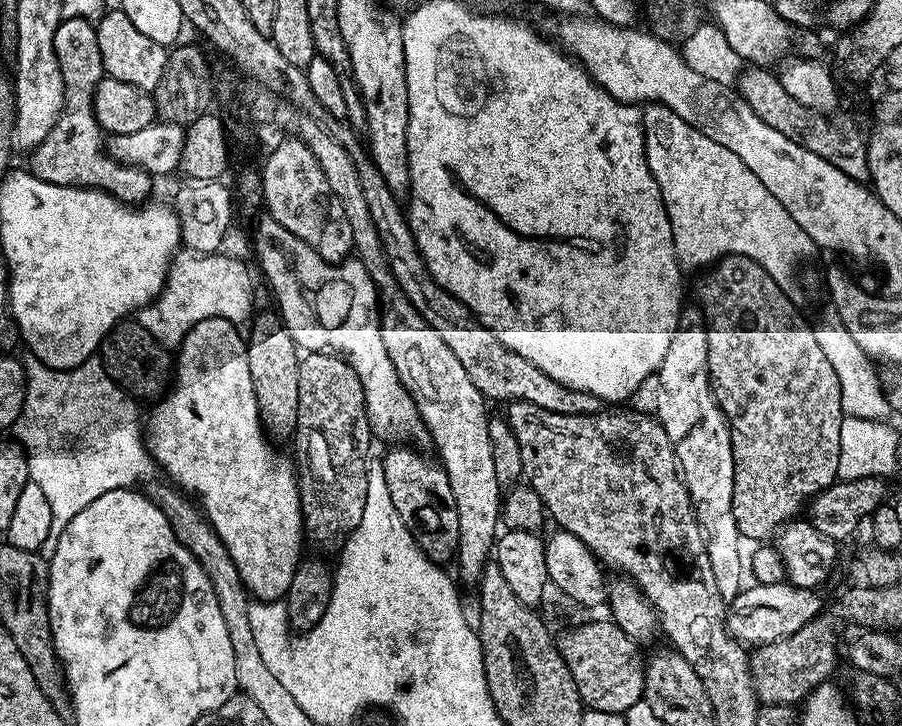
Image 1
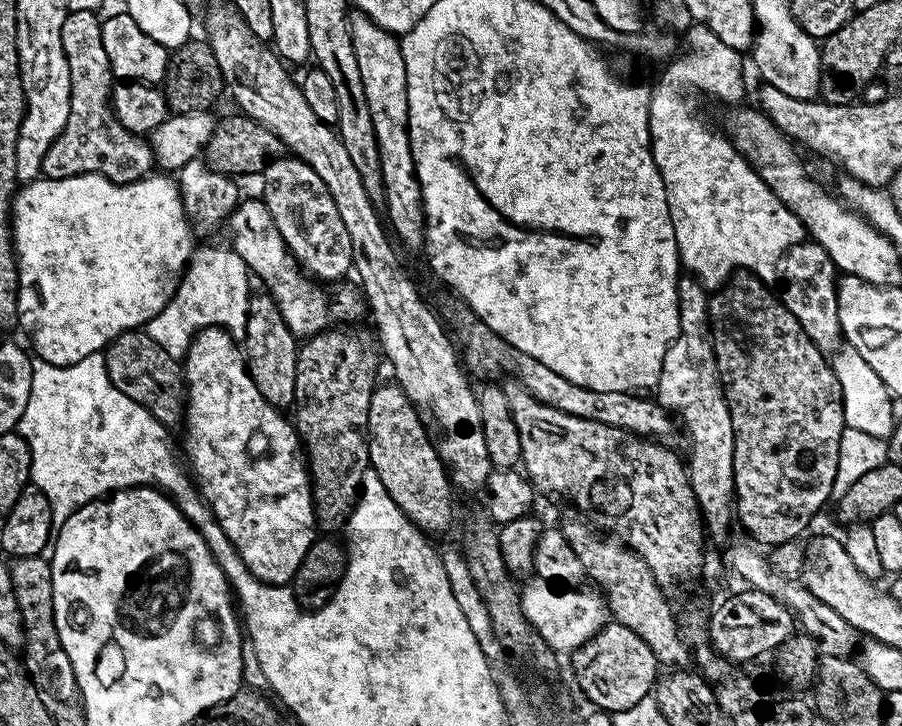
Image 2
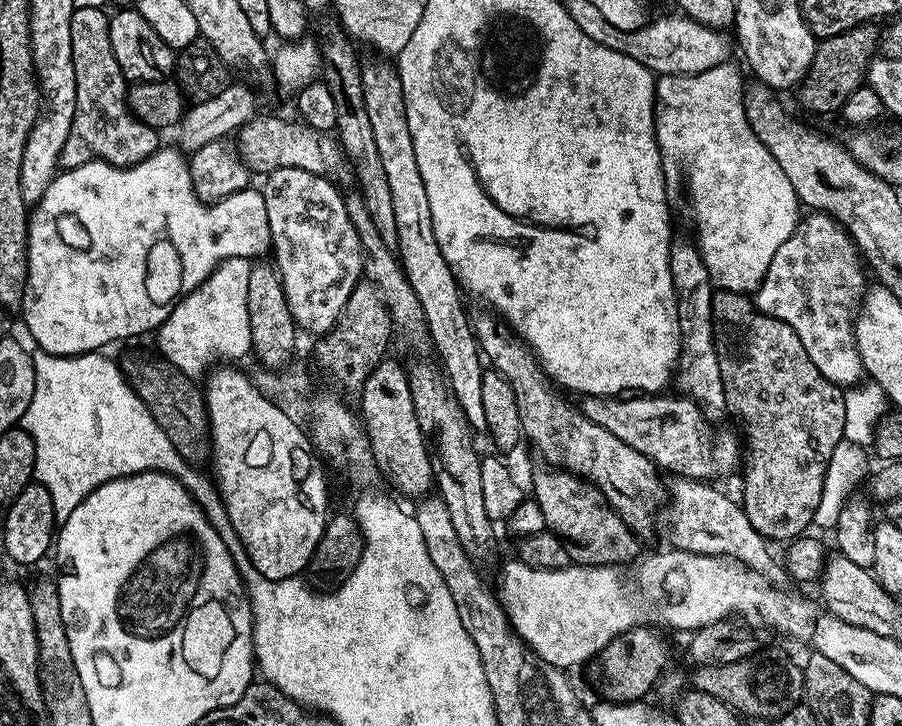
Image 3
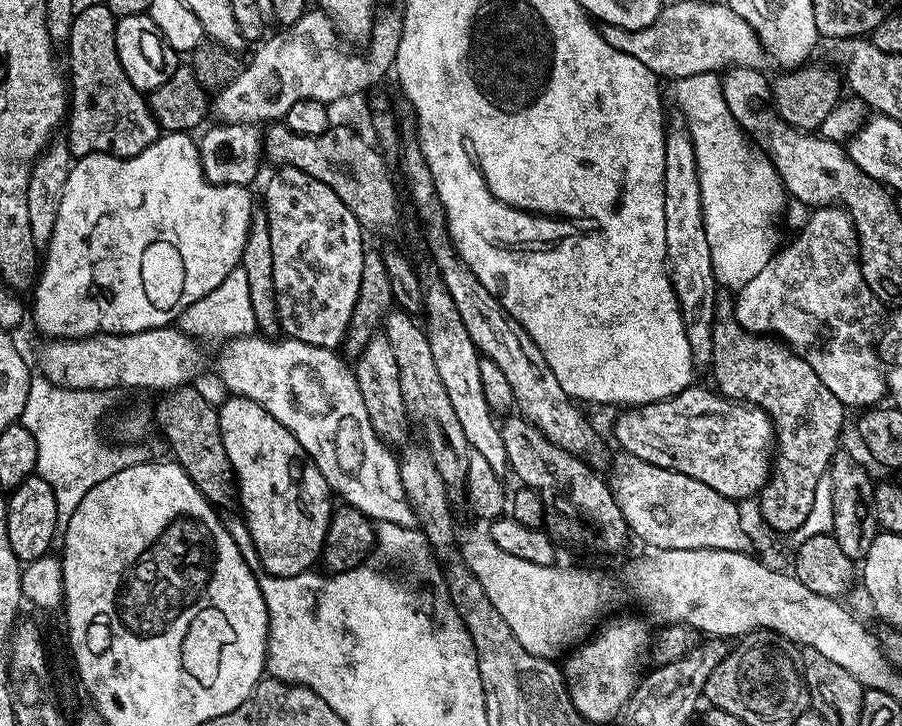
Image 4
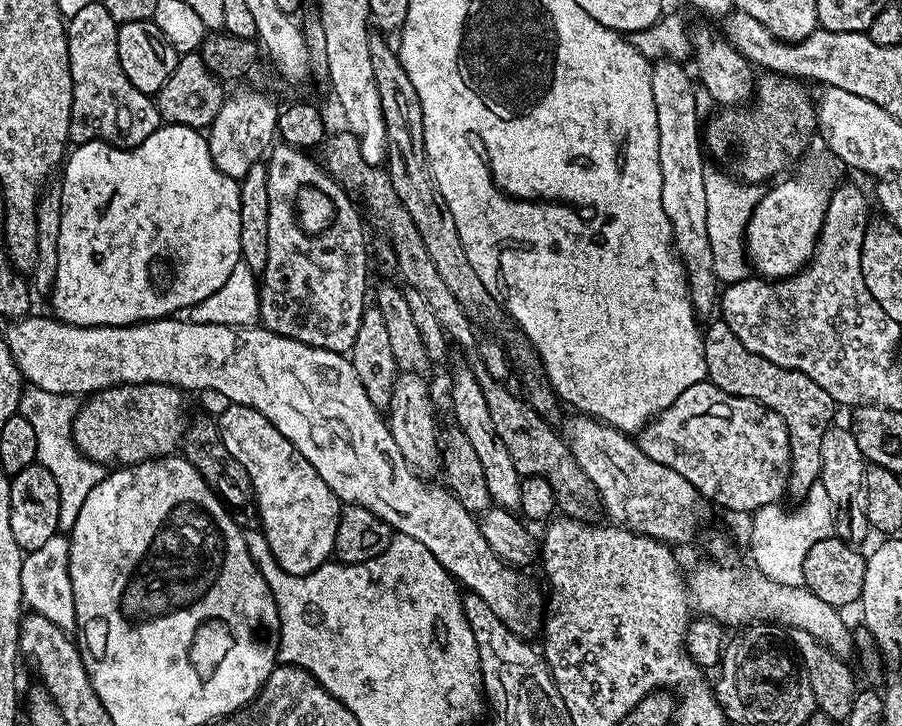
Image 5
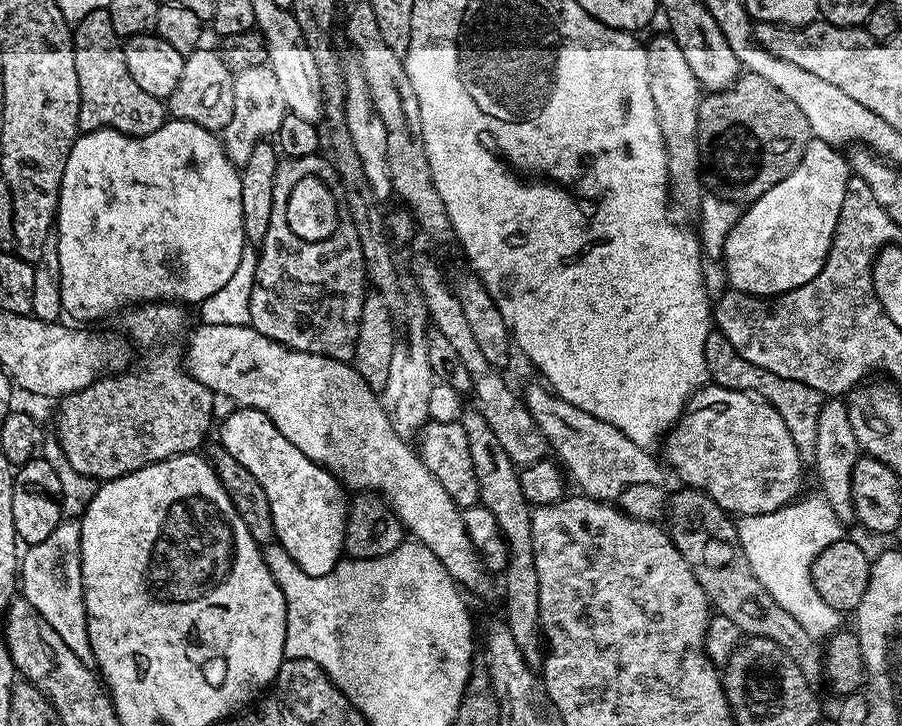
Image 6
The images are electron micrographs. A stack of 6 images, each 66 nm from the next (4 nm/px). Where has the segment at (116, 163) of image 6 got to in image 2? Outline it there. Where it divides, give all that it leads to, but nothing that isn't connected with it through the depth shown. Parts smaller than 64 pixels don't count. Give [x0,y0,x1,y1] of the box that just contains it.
[12,174,336,366]

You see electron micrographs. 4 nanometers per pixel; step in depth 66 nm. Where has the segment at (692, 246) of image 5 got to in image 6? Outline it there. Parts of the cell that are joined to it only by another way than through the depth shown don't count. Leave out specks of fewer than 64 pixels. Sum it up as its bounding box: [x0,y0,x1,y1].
[647,35,702,205]

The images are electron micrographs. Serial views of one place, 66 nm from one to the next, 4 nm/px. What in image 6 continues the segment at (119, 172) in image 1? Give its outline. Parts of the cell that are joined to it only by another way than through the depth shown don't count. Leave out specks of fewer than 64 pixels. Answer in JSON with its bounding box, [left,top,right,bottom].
[75,8,166,136]

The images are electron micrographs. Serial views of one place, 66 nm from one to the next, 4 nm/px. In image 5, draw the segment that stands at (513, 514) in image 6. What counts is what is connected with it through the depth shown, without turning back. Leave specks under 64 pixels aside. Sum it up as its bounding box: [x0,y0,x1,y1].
[452,366,522,510]

